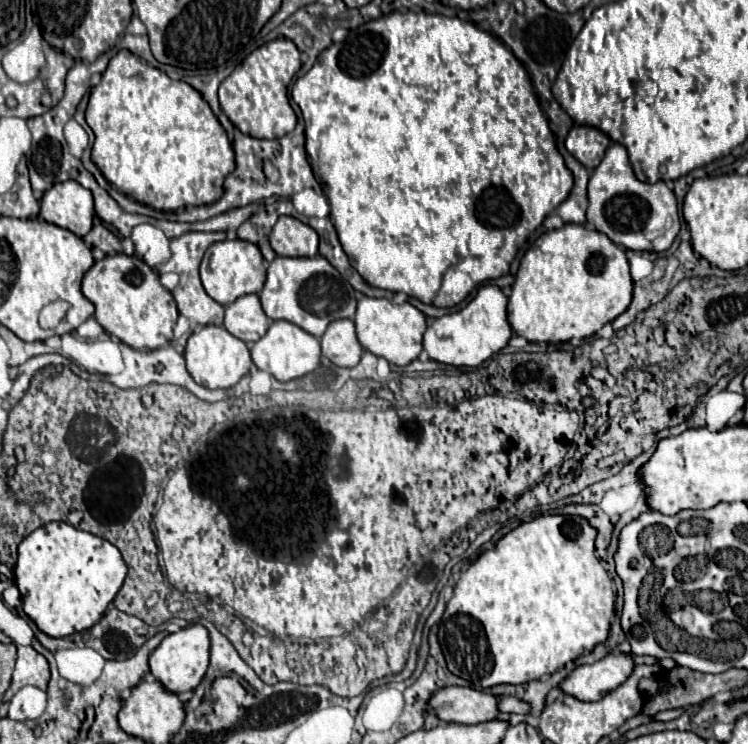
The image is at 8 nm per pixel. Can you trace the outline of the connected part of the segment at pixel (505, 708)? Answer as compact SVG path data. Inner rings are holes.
M500 697L498 699L498 711L500 713L526 713L528 703L524 703L516 697Z

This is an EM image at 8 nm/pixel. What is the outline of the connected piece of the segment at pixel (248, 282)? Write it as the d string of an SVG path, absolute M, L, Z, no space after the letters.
M242 239L220 241L220 243L214 243L208 247L208 251L202 259L202 265L200 265L200 279L202 279L206 293L214 301L218 301L220 305L230 305L232 301L236 301L242 295L262 291L262 285L266 281L266 267L268 267L268 263L254 243L242 241Z

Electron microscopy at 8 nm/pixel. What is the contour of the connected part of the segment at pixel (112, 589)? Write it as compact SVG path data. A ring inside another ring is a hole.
M64 521L38 527L18 545L14 581L22 593L22 609L48 637L68 637L98 623L124 577L126 563L110 541Z

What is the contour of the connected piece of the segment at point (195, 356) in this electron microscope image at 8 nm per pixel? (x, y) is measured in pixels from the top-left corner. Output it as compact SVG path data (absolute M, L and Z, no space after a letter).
M204 325L204 327L194 329L194 333L188 337L184 359L186 359L186 367L190 375L194 377L194 381L208 389L234 387L250 371L250 365L252 365L246 343L230 335L224 327L216 327L216 325Z

